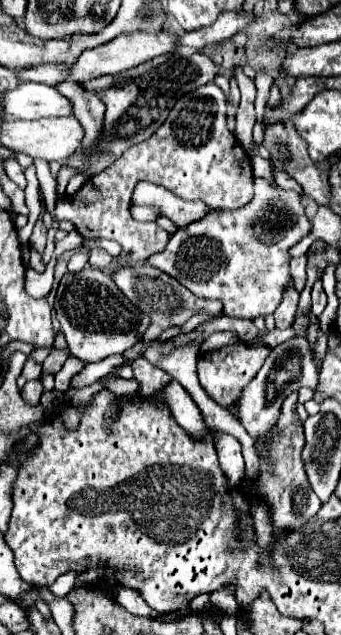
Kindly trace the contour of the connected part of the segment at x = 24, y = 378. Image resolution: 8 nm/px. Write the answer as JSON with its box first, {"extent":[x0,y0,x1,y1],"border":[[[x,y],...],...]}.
{"extent":[17,359,42,389],"border":[[[28,359],[23,367],[20,376],[17,379],[17,386],[21,389],[29,380],[38,380],[42,375],[42,365],[36,363],[33,359]]]}

